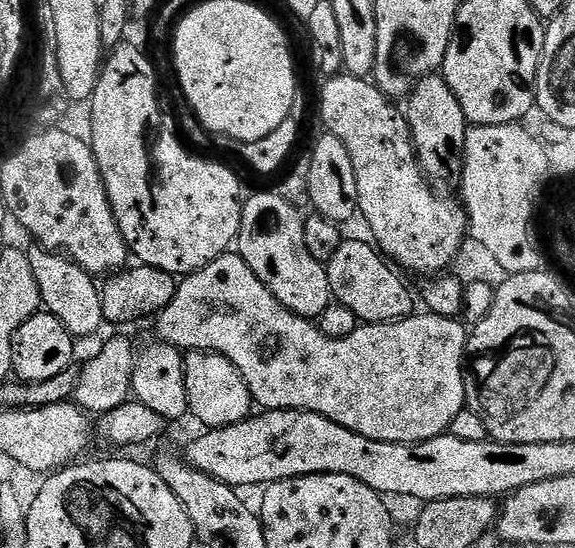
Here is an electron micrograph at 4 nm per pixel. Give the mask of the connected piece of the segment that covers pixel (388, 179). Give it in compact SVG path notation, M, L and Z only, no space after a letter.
M339 73L325 80L318 107L322 110L322 123L329 134L336 136L352 157L352 169L356 173L357 210L370 226L369 238L387 260L393 261L403 272L415 271L418 275L434 277L458 258L458 249L468 238L466 209L457 198L437 195L421 167L410 138L410 128L403 116L393 107L391 100L369 78L361 75Z

